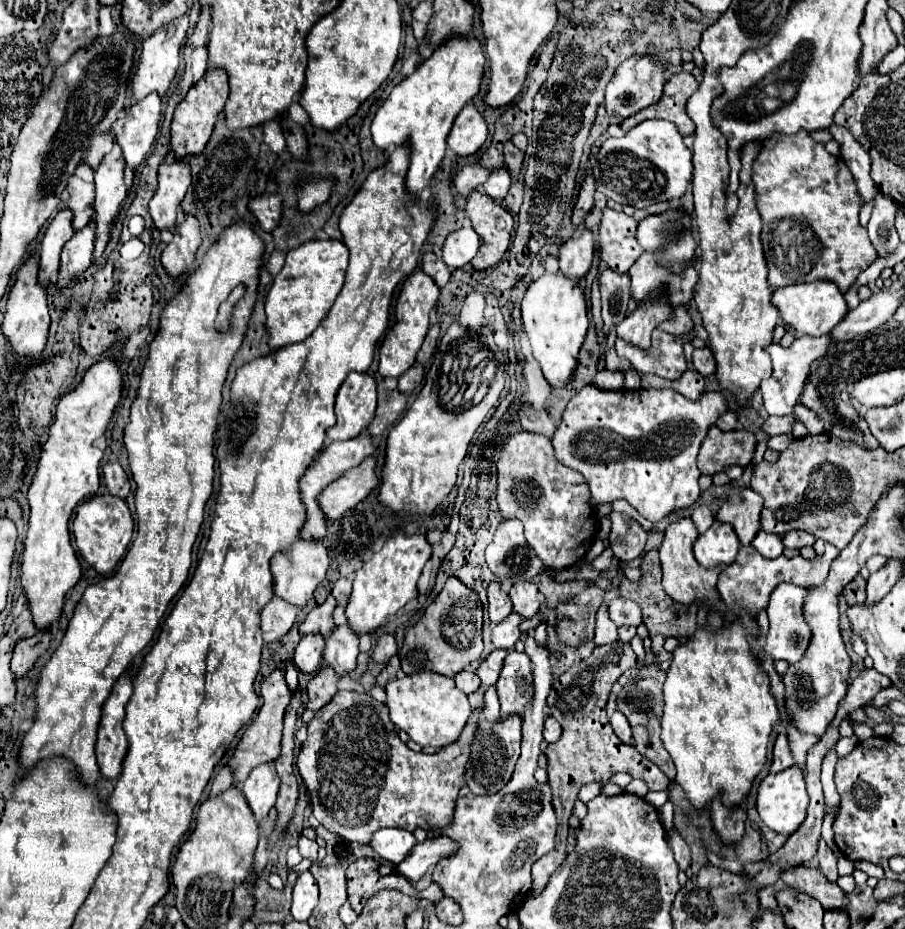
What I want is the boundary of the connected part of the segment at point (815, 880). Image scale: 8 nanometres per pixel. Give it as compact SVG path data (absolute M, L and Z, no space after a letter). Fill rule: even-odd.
M796 865L786 869L780 877L788 887L800 889L812 897L816 897L822 907L828 909L848 909L848 899L836 883L830 883L824 873L810 865Z

